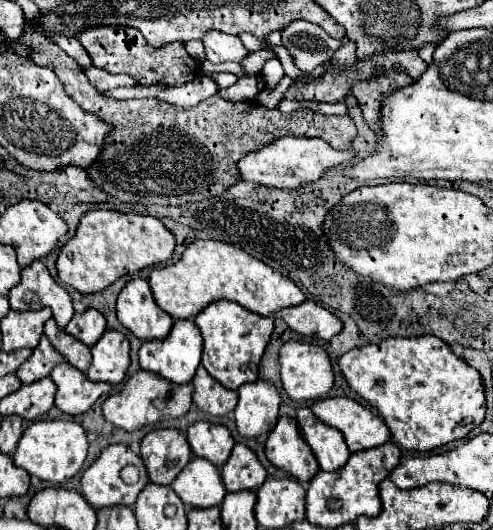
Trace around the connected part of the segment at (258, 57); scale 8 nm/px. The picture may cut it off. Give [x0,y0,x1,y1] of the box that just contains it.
[241,49,275,75]

